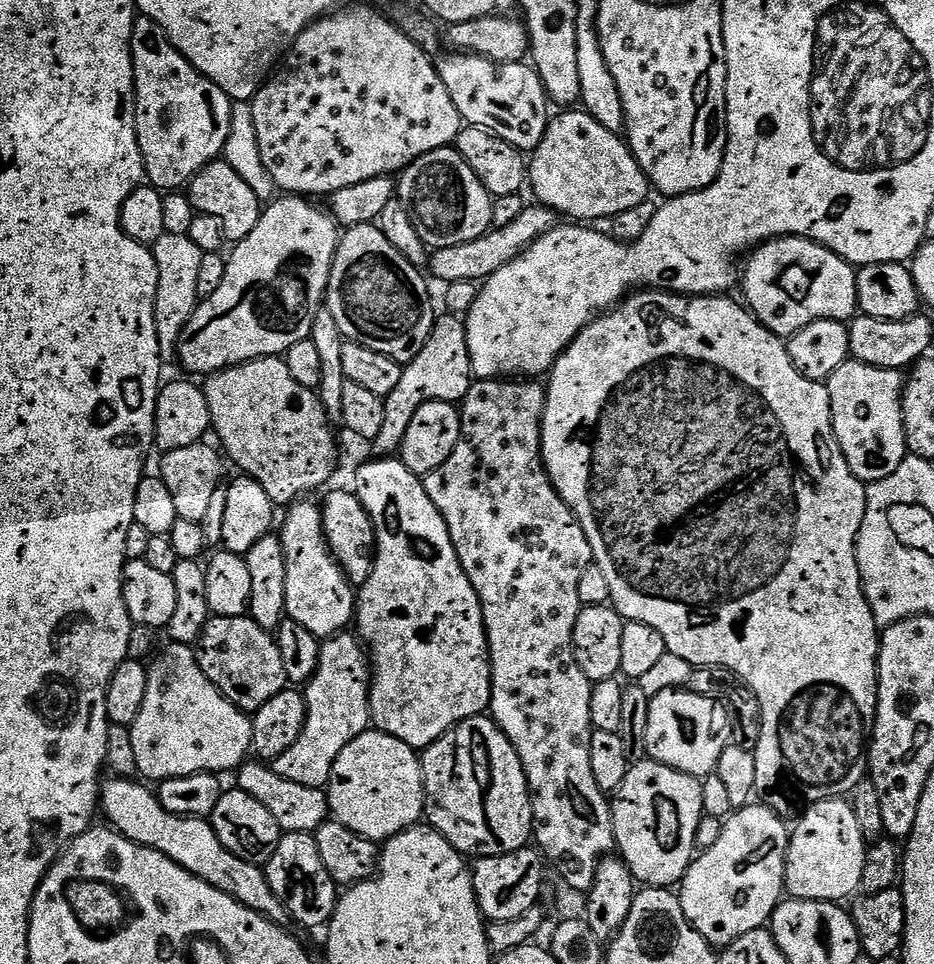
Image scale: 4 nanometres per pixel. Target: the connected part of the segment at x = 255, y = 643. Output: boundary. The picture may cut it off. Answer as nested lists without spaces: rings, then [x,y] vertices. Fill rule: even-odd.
[[[251,615],[212,616],[198,641],[198,659],[202,674],[221,694],[244,712],[254,714],[274,694],[285,691],[288,679],[282,666],[282,654],[271,631],[252,620]]]

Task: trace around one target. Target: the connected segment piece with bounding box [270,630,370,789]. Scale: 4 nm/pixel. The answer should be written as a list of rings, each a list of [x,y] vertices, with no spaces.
[[[345,630],[338,636],[329,636],[320,645],[318,670],[312,675],[302,695],[308,707],[308,717],[304,723],[302,734],[298,734],[298,742],[290,746],[278,759],[271,761],[274,774],[286,778],[289,782],[298,782],[298,786],[327,789],[330,774],[334,770],[334,762],[338,762],[338,754],[354,742],[363,732],[369,731],[368,689],[370,687],[370,657],[361,641],[351,631]]]

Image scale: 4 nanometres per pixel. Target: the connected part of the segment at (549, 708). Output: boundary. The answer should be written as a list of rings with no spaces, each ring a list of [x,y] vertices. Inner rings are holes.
[[[508,378],[476,380],[475,383],[473,383],[472,389],[466,393],[462,403],[459,405],[460,437],[458,438],[458,446],[454,446],[454,454],[450,454],[450,458],[446,458],[446,462],[442,462],[442,466],[438,466],[438,470],[434,470],[429,476],[423,477],[423,482],[426,494],[430,494],[430,502],[434,502],[434,506],[438,506],[438,510],[442,514],[442,518],[450,530],[450,538],[454,542],[454,550],[458,554],[458,562],[462,566],[466,578],[470,578],[470,582],[474,586],[474,590],[480,599],[482,614],[484,615],[484,629],[488,635],[488,656],[492,660],[492,703],[490,705],[490,715],[492,719],[495,720],[498,727],[500,727],[500,729],[506,734],[506,738],[514,746],[514,750],[518,754],[518,758],[524,767],[524,773],[528,779],[528,791],[532,793],[532,819],[536,823],[534,828],[535,843],[538,845],[539,851],[543,853],[549,861],[551,861],[550,859],[569,860],[569,864],[562,869],[562,875],[568,880],[570,886],[572,886],[574,890],[587,894],[587,892],[592,888],[597,864],[599,864],[604,857],[613,855],[614,849],[616,848],[616,835],[612,829],[612,805],[609,797],[598,786],[598,782],[594,782],[594,770],[590,766],[590,738],[592,737],[593,731],[592,719],[590,718],[590,694],[592,693],[593,681],[587,680],[587,678],[581,674],[579,666],[576,665],[575,660],[572,659],[572,635],[574,634],[574,626],[578,622],[578,614],[582,607],[580,599],[578,598],[578,582],[582,579],[582,570],[586,570],[588,565],[593,563],[592,547],[586,538],[586,534],[582,530],[582,526],[578,522],[578,518],[568,509],[568,503],[566,503],[556,492],[556,488],[548,476],[548,470],[544,466],[544,458],[540,451],[540,424],[544,420],[544,397],[546,395],[546,388],[543,383],[536,383],[540,382],[513,382]]]

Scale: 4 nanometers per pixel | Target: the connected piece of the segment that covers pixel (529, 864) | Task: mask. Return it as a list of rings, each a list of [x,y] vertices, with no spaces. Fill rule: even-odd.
[[[535,847],[520,848],[501,856],[481,856],[471,865],[474,894],[485,921],[521,918],[528,910],[541,903],[540,891],[546,888],[544,864]]]

